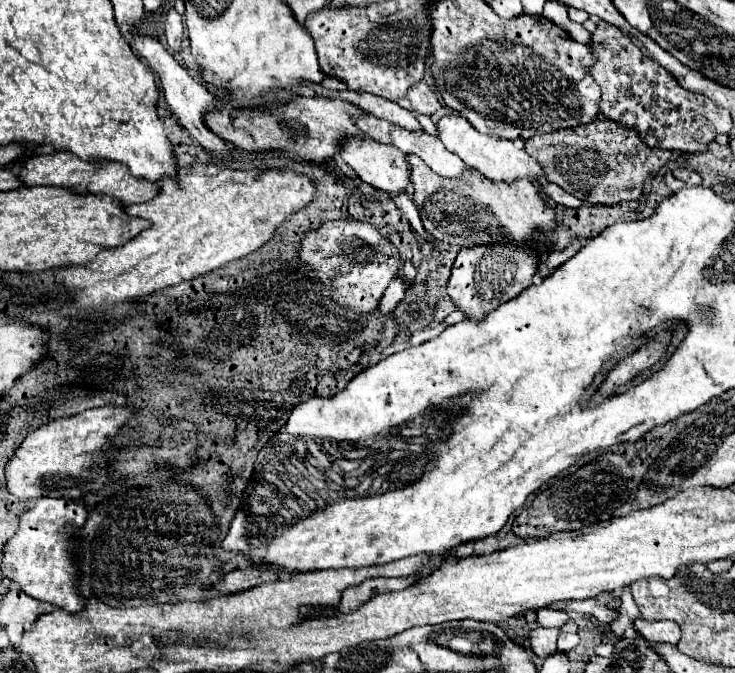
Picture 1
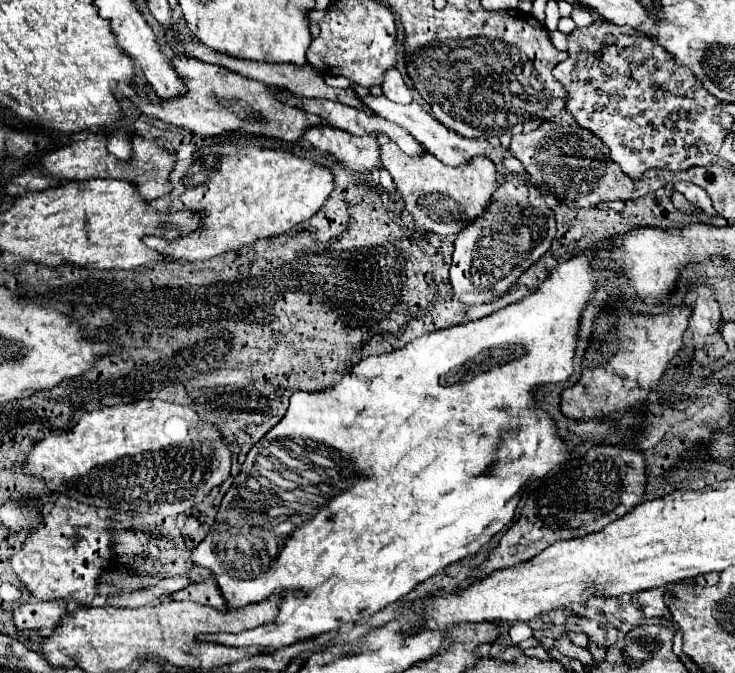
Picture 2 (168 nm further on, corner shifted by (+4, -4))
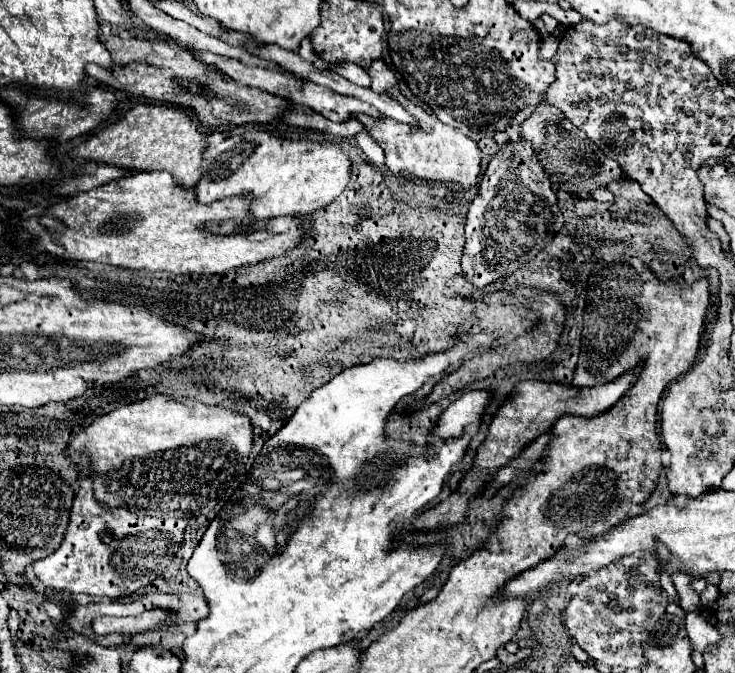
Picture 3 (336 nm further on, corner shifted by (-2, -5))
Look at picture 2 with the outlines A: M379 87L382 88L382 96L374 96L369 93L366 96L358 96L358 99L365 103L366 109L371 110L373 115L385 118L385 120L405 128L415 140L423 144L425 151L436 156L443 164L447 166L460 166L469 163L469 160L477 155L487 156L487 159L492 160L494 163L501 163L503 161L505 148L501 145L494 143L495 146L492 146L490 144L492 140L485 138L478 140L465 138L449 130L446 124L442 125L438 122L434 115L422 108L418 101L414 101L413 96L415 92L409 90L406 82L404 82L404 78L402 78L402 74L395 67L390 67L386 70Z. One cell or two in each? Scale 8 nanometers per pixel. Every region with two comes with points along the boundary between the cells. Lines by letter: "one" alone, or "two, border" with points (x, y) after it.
A: two, border (382, 95), (397, 103), (413, 101)

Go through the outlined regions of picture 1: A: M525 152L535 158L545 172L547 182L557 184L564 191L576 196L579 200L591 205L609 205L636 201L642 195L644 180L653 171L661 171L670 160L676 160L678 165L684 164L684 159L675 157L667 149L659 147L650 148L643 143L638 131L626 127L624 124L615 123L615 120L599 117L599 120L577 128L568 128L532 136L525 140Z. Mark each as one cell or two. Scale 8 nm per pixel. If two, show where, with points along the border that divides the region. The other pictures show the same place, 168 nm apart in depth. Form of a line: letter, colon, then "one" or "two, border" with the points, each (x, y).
A: one

